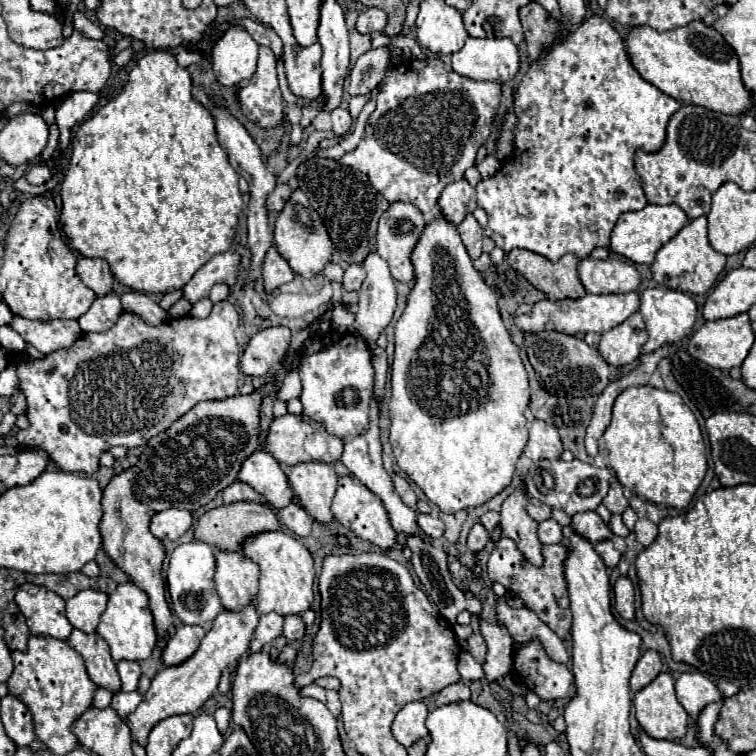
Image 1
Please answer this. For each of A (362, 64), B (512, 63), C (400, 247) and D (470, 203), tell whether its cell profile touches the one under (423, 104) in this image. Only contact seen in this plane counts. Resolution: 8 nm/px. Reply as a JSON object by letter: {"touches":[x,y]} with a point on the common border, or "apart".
{"A":{"touches":[384,76]},"B":{"touches":[475,79]},"C":{"touches":[414,205]},"D":{"touches":[442,190]}}

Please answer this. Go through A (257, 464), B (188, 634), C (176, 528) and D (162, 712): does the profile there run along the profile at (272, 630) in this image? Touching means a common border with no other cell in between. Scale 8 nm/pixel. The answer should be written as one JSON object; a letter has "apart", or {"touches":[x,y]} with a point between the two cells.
{"A":"apart","B":"apart","C":"apart","D":{"touches":[253,633]}}

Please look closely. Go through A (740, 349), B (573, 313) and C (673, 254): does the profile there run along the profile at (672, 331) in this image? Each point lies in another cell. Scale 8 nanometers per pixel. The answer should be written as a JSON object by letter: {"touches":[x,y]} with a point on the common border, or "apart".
{"A":{"touches":[691,333]},"B":{"touches":[639,301]},"C":{"touches":[676,289]}}

